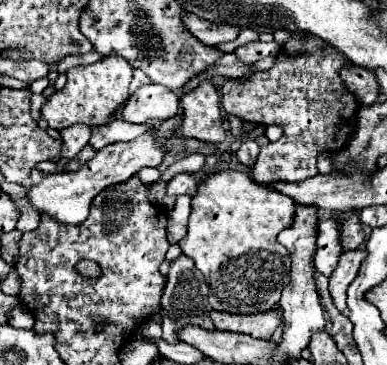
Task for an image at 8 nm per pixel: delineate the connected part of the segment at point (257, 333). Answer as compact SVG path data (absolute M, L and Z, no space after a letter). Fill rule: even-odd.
M274 307L266 313L254 313L254 315L232 315L222 311L210 313L216 329L220 331L234 331L234 333L246 333L254 339L272 339L272 333L276 327L282 325L282 309Z

